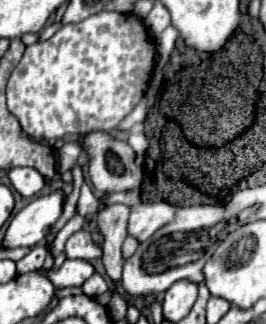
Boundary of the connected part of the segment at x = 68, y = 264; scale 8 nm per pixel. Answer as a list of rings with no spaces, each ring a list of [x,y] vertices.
[[[66,259],[58,271],[45,272],[40,269],[39,272],[48,277],[56,287],[80,287],[94,273],[94,267],[86,259]]]

